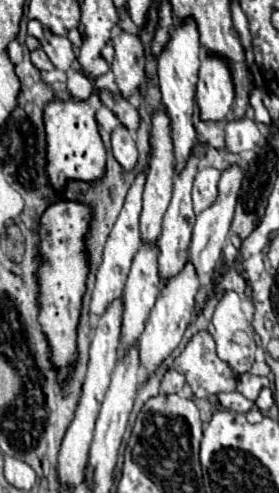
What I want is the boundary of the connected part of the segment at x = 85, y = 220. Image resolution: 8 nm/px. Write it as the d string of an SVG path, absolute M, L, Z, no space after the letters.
M59 201L51 205L39 223L39 237L41 237L41 255L43 255L43 265L39 267L39 303L41 303L41 313L39 313L39 323L43 327L43 333L51 345L53 353L53 363L61 373L61 379L67 375L73 359L75 359L75 329L79 321L79 309L81 309L81 299L85 293L85 279L87 279L87 257L85 257L85 233L89 227L89 207L83 203L73 203L73 201Z

